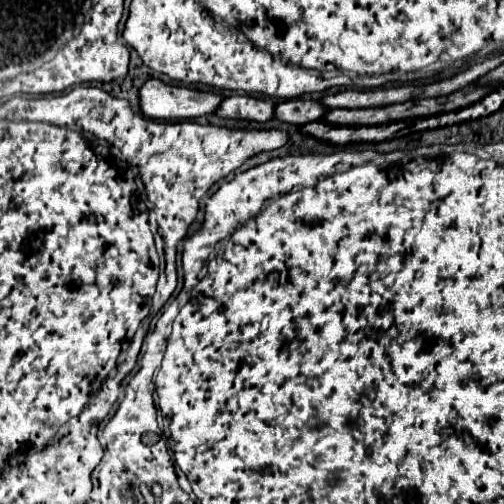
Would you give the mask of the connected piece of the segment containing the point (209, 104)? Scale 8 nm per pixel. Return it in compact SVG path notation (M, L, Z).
M150 79L140 89L142 111L152 119L194 119L216 113L220 99L218 93L166 85L160 79Z

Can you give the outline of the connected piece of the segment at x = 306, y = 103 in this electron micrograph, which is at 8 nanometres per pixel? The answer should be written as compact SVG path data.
M290 99L278 103L276 117L286 123L306 125L318 121L320 115L324 115L324 111L328 111L328 107L320 107L318 99Z

